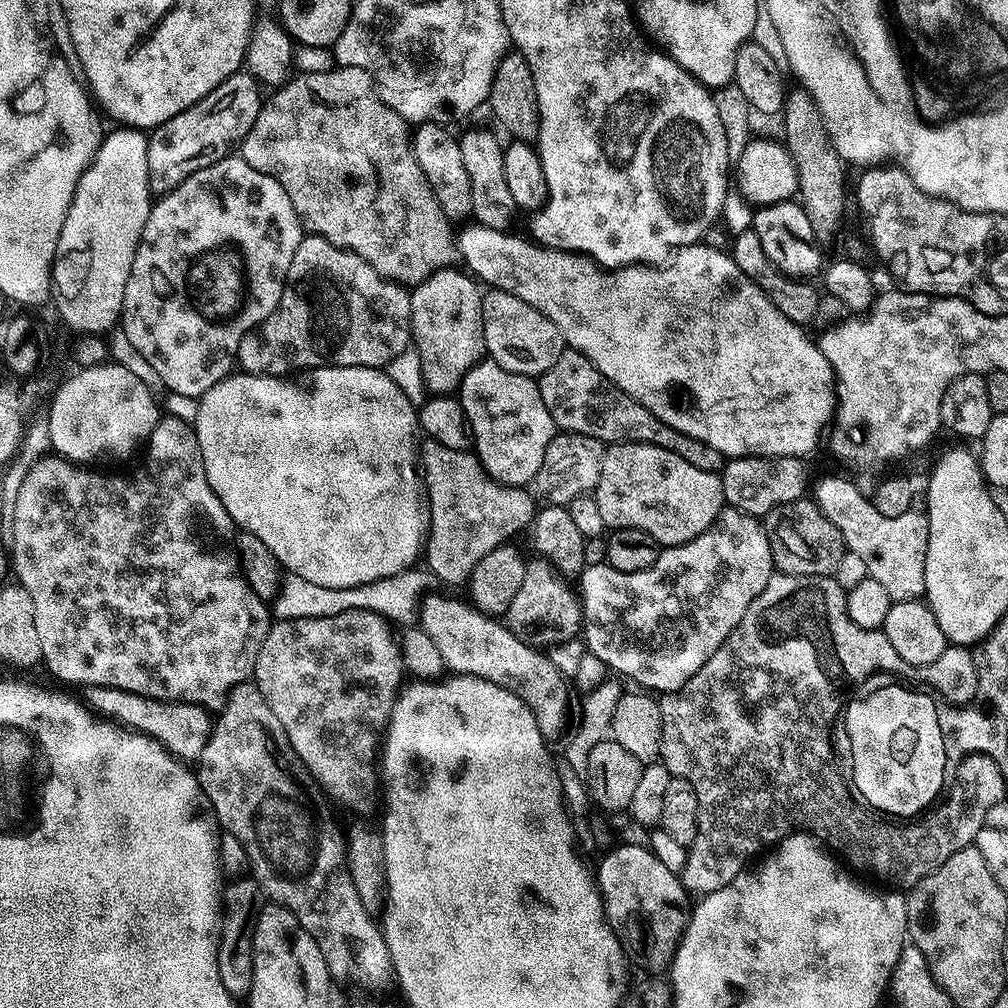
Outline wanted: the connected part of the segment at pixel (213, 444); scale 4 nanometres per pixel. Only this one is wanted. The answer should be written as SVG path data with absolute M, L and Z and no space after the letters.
M338 366L337 368L313 368L305 371L295 384L295 379L278 376L249 376L233 374L216 384L204 396L199 397L194 427L202 450L202 462L206 466L206 478L218 494L222 506L236 523L237 529L254 534L270 546L274 558L278 558L285 573L306 578L318 586L331 588L361 588L382 578L404 572L421 559L428 531L426 496L422 491L422 473L418 467L418 408L388 376L387 371L362 366Z

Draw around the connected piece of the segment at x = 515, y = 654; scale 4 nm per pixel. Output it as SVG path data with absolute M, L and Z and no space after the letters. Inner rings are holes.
M425 595L420 602L419 627L423 628L426 634L430 634L434 646L438 646L438 654L442 654L445 669L462 676L477 676L486 682L494 682L498 686L510 690L515 696L522 698L522 702L526 702L526 706L532 708L532 713L536 716L538 726L545 738L558 735L568 720L569 681L561 675L547 655L542 656L537 647L524 640L519 640L507 623L500 621L499 624L496 621L499 619L493 618L487 612L481 612L467 599L464 600L455 600L452 596Z

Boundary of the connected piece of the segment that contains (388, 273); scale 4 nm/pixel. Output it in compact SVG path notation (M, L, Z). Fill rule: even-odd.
M336 66L327 72L309 71L304 75L308 76L298 77L299 75L297 75L285 86L277 87L271 93L273 96L269 100L267 97L263 101L254 126L250 126L246 138L241 140L238 145L238 155L246 162L250 162L250 166L254 166L254 170L262 170L262 174L274 178L278 182L278 186L282 186L282 190L286 190L286 194L290 194L290 202L300 215L301 225L311 235L321 236L334 246L357 252L363 260L370 262L370 266L374 266L374 270L378 270L378 274L384 279L395 280L405 286L415 286L421 284L426 278L430 278L430 274L434 274L439 268L453 267L458 260L454 228L447 214L442 210L442 206L438 206L438 198L434 198L434 190L430 186L426 174L422 174L422 166L418 166L418 162L414 158L410 143L409 121L403 120L395 110L386 106L386 102L382 102L380 92L376 89L376 83L372 81L372 75L366 70Z

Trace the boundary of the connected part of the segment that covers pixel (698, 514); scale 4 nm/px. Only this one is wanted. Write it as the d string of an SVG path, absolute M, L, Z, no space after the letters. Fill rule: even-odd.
M649 444L607 445L594 495L605 529L646 530L661 546L685 544L698 538L716 523L726 507L717 473L698 470L686 458Z

